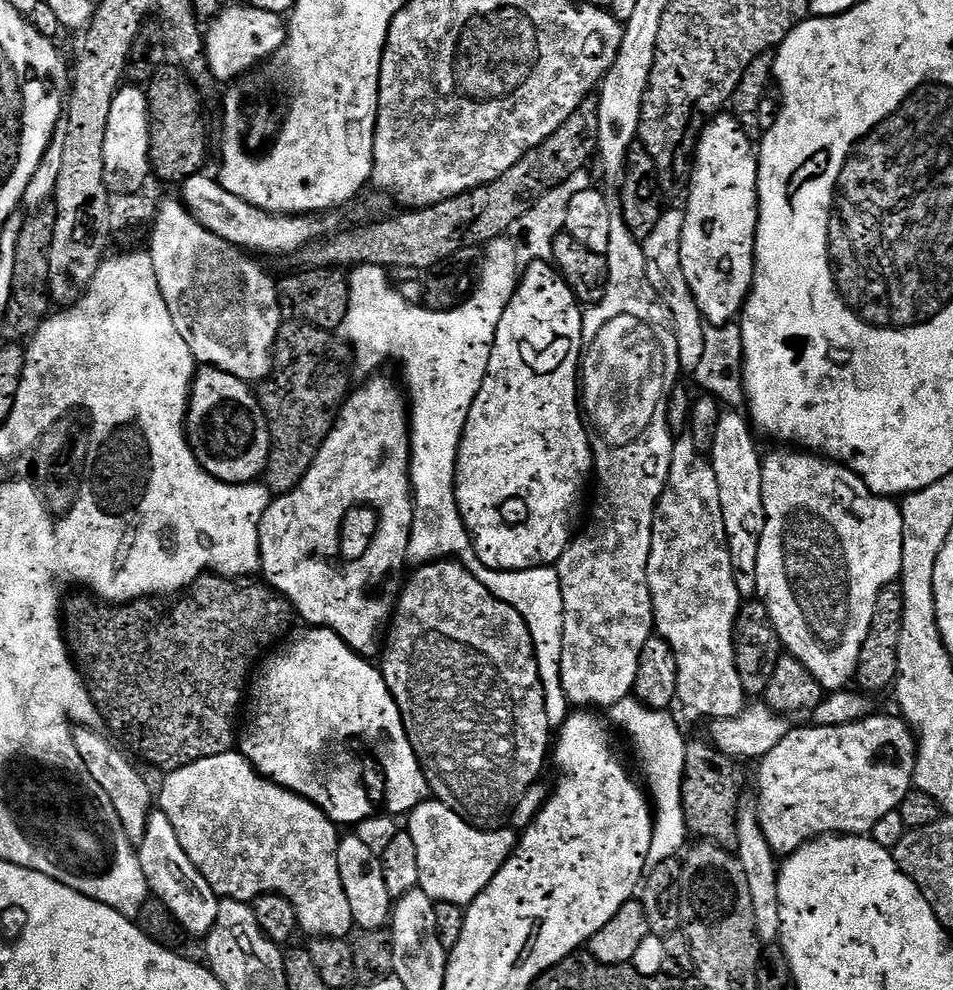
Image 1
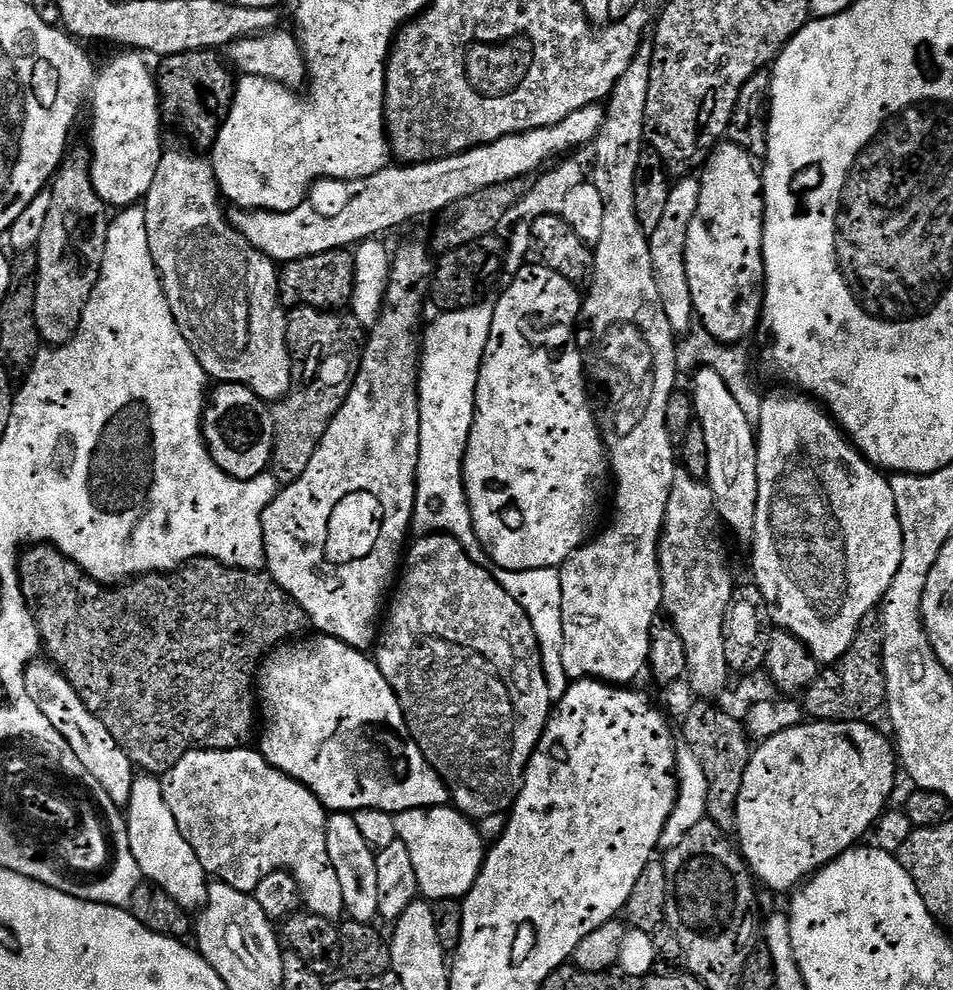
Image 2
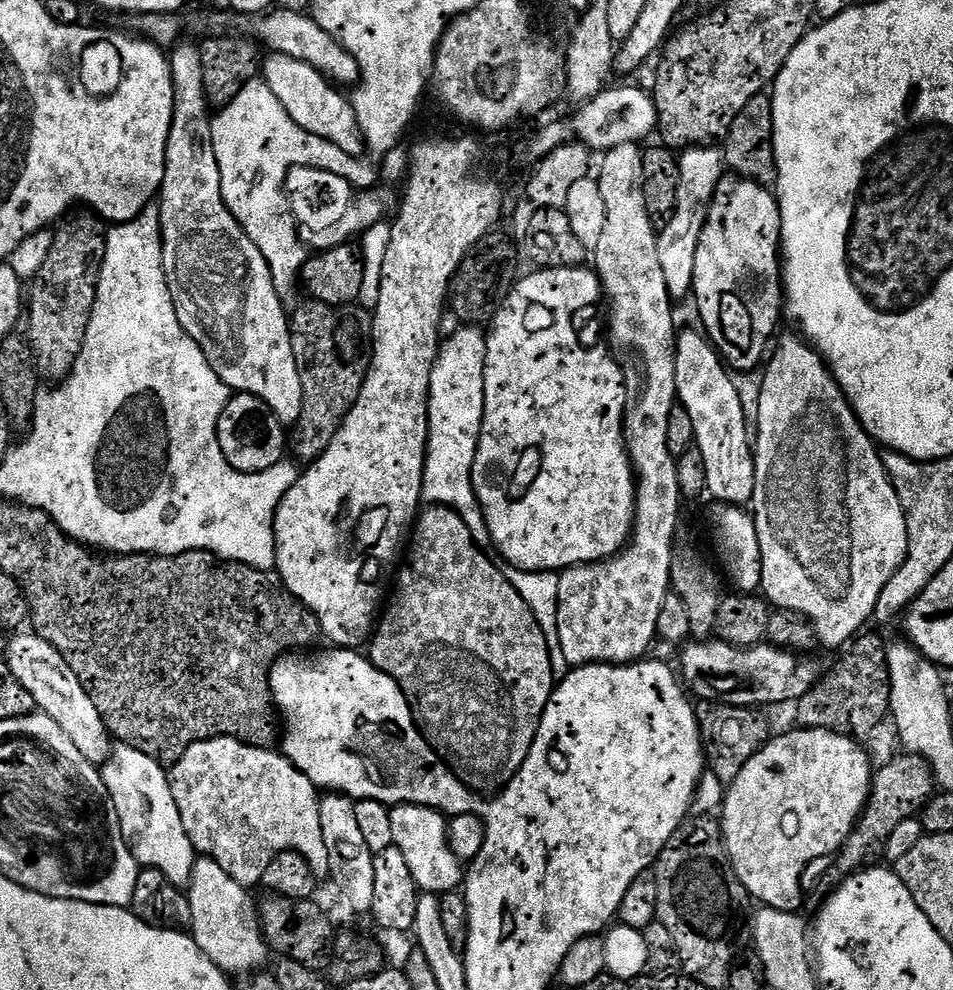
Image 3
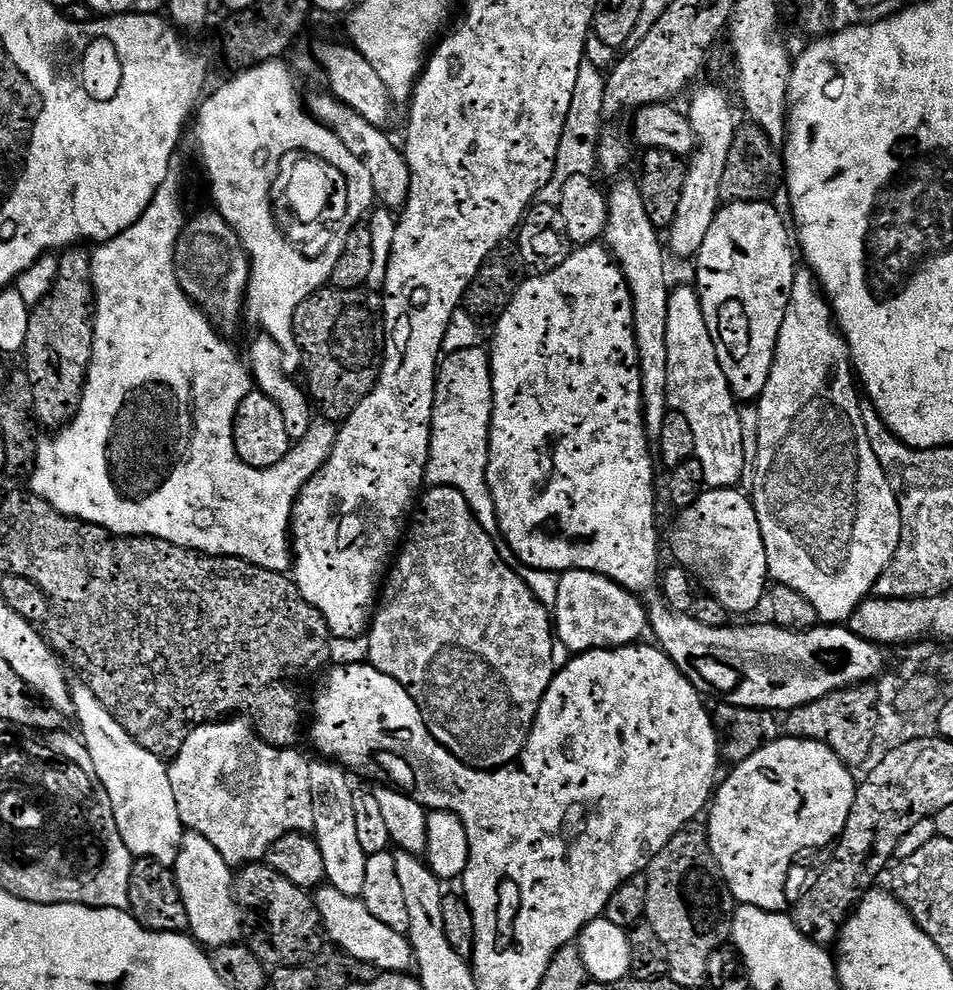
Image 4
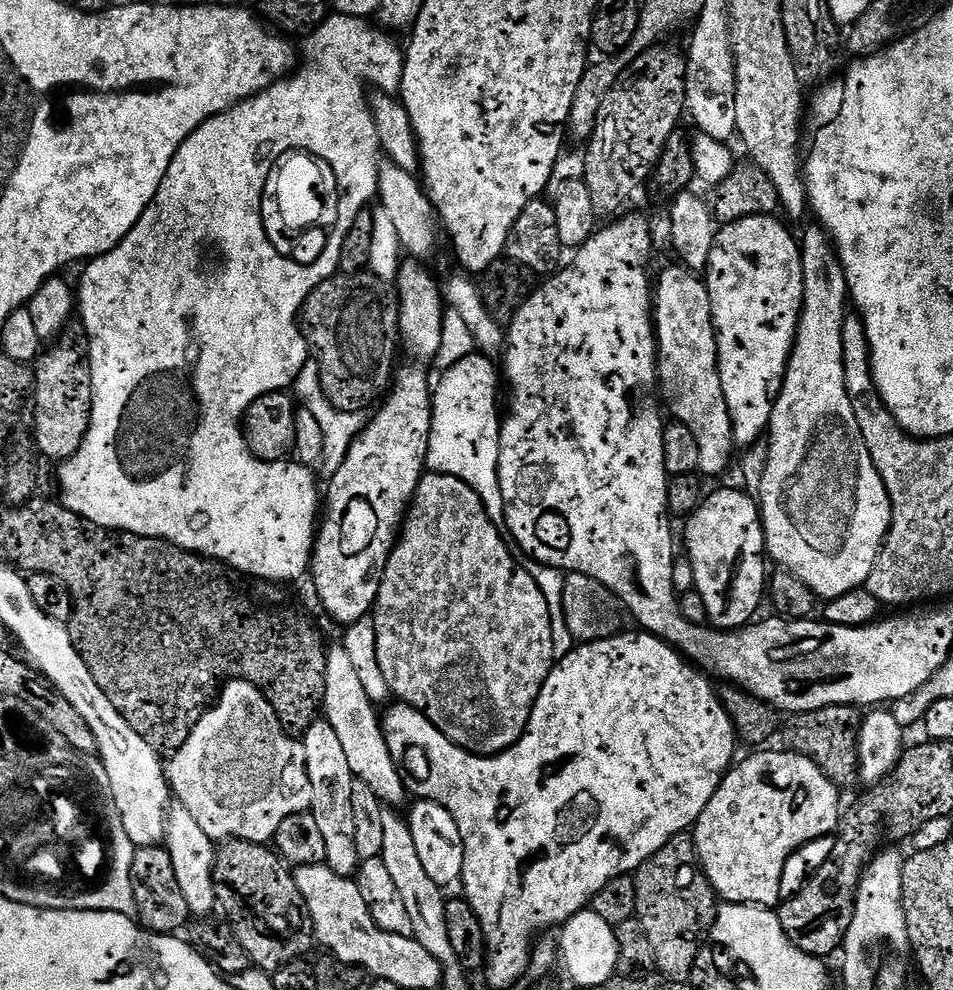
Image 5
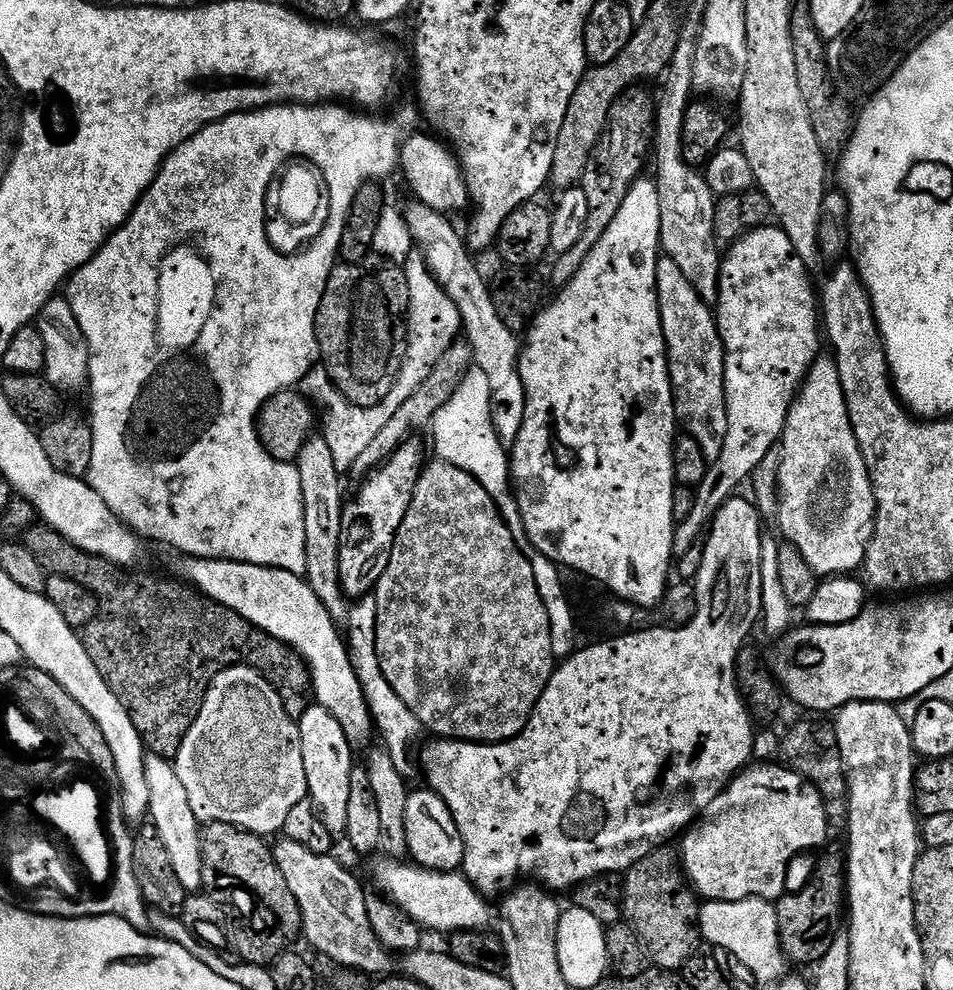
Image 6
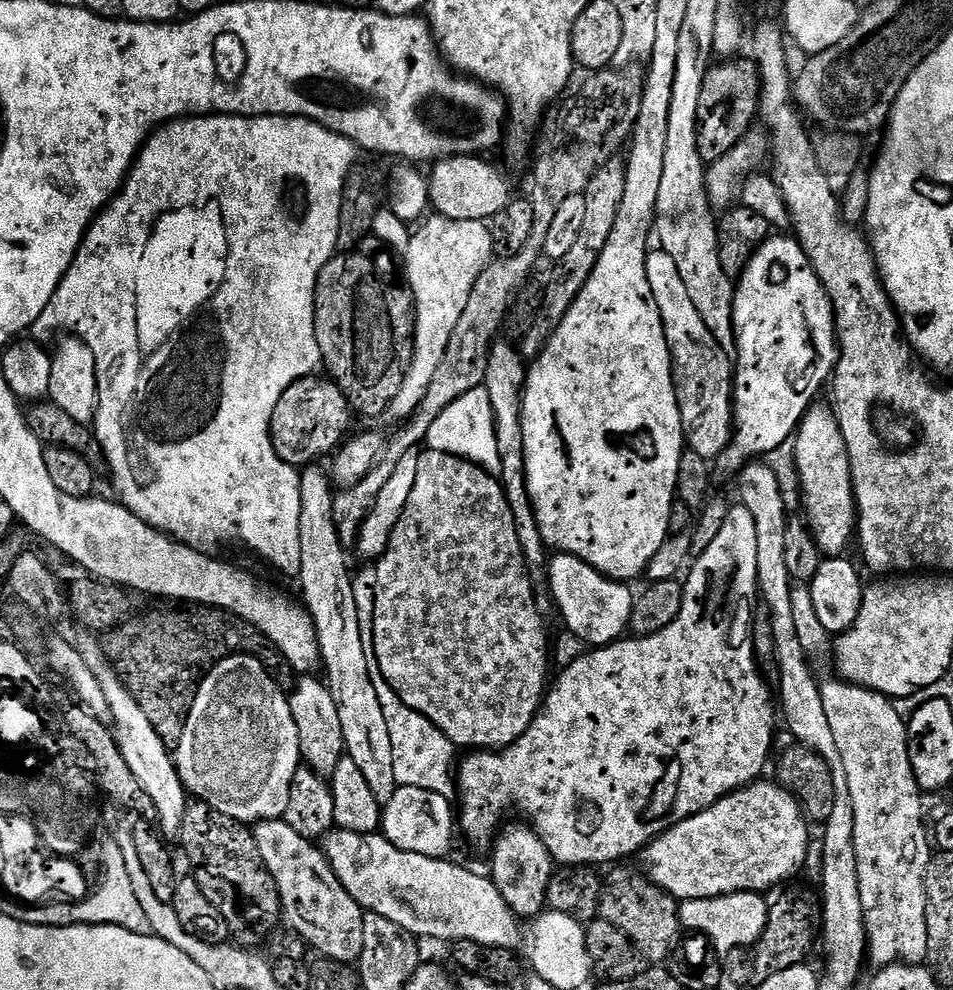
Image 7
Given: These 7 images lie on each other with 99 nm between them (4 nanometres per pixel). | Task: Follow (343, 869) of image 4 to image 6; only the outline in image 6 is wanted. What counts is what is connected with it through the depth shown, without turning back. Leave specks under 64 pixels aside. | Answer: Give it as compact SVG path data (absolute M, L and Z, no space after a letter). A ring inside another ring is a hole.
M313 703L298 718L300 725L300 749L302 762L306 766L308 800L320 816L320 821L334 838L344 836L346 830L346 810L349 809L350 786L352 785L352 752L354 746L349 743L338 718L330 714L322 705Z

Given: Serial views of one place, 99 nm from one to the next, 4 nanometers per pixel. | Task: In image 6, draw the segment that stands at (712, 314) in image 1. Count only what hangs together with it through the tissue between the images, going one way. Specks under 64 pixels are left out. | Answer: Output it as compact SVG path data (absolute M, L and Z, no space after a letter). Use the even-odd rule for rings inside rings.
M779 226L756 228L741 240L734 241L723 253L720 261L720 296L714 305L714 315L724 343L724 393L728 429L722 454L709 463L706 478L694 490L694 510L690 510L690 514L686 514L686 518L675 525L672 534L673 557L682 556L705 535L716 511L737 495L736 487L743 480L745 483L763 460L773 455L784 434L784 423L790 406L822 348L822 316L818 311L818 292L814 284L812 288L812 280L804 268L807 268L805 260L797 256L790 238L786 238Z

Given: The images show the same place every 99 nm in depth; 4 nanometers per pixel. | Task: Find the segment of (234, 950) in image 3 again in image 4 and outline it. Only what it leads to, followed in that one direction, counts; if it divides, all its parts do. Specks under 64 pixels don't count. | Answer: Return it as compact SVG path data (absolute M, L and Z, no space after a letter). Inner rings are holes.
M185 831L174 871L178 882L178 890L182 894L182 902L186 902L188 932L192 939L208 950L237 943L242 936L242 909L236 903L233 869L224 861L222 854L218 854L218 850L214 850L214 846L210 846L210 842L206 842L206 838L202 838L202 834Z

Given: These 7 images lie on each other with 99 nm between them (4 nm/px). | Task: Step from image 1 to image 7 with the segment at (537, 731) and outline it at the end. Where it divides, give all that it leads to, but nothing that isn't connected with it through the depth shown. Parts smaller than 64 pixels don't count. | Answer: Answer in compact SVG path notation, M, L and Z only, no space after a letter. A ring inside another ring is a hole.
M431 450L421 451L418 478L414 478L414 490L410 490L410 498L406 498L402 518L398 518L398 526L394 526L394 534L390 538L387 550L375 561L374 567L377 572L377 588L372 628L374 642L370 652L394 694L398 694L398 698L406 706L434 722L434 726L438 726L438 730L442 730L442 734L446 734L446 738L450 738L450 742L455 744L457 749L503 750L518 738L522 738L536 719L536 713L540 711L546 695L546 685L549 683L550 636L548 640L548 632L544 629L545 617L536 604L532 573L524 561L524 551L518 542L516 519L510 510L510 502L506 502L504 485L499 479L485 468L480 468L474 462L464 460L460 456Z

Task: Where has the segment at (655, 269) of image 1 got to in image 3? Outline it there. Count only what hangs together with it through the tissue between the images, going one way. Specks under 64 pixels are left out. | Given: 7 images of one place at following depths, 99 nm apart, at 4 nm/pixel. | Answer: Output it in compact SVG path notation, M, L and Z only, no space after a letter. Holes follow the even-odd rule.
M697 146L679 153L680 181L678 182L678 202L670 222L659 229L658 262L666 277L666 290L673 301L689 299L694 282L694 258L698 254L698 238L708 220L708 211L721 180L726 175L726 165L721 149L716 146Z

